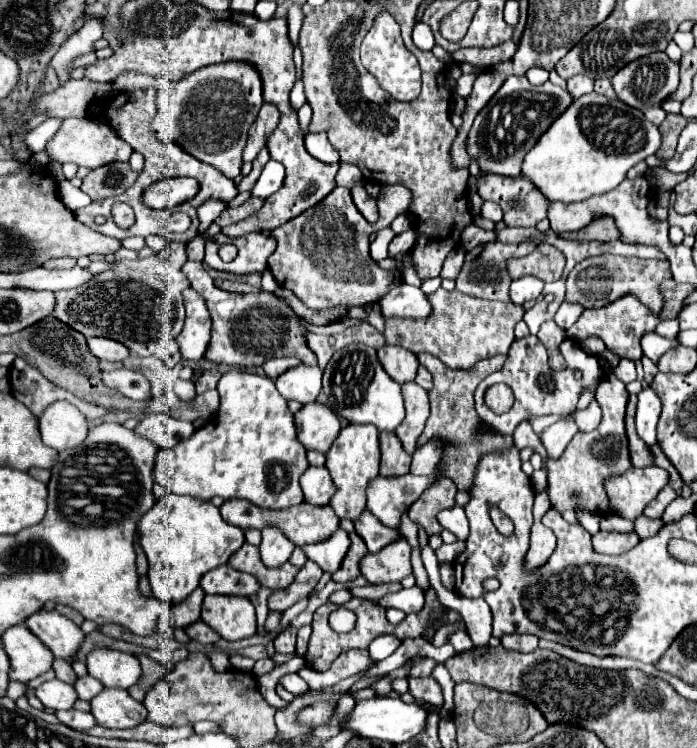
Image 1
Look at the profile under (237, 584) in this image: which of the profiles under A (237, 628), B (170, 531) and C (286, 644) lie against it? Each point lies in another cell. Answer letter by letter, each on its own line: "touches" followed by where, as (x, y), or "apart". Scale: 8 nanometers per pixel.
A: touches (228, 595)
B: touches (208, 571)
C: apart

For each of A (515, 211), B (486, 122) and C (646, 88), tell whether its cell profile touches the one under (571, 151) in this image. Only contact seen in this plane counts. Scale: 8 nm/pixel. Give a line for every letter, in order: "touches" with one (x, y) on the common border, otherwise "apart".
A: touches (536, 187)
B: touches (541, 135)
C: touches (628, 105)

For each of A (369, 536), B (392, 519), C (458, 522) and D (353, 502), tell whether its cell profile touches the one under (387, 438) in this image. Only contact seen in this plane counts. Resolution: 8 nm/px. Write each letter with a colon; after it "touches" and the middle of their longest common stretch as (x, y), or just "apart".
A: apart
B: touches (393, 476)
C: apart
D: touches (379, 452)

